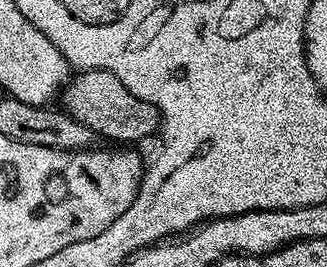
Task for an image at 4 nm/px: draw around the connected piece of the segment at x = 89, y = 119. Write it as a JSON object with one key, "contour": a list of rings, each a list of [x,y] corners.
{"contour":[[[82,70],[72,75],[67,89],[60,95],[60,105],[79,124],[87,124],[98,139],[110,138],[113,144],[137,144],[158,133],[161,114],[147,100],[139,100],[106,70]]]}

